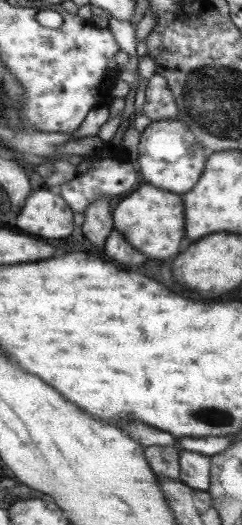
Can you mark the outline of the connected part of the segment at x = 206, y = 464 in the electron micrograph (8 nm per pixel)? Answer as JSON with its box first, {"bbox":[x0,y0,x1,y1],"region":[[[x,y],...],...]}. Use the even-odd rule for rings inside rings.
{"bbox":[178,449,211,492],"region":[[[180,449],[178,461],[180,462],[179,479],[189,484],[191,488],[208,492],[211,483],[211,457]]]}

